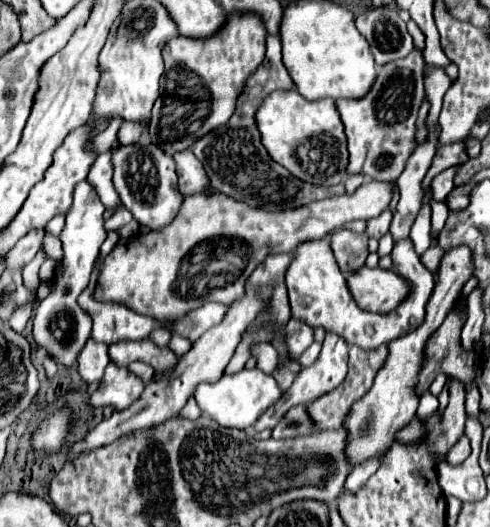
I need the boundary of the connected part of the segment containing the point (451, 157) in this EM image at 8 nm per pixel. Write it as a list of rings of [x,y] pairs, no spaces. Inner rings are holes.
[[[463,141],[457,143],[457,145],[447,145],[445,149],[439,149],[439,151],[435,153],[432,164],[422,181],[423,189],[427,190],[433,178],[440,172],[453,165],[457,165],[457,163],[461,163],[461,161],[465,161],[465,159],[469,159],[469,157],[465,155]]]

